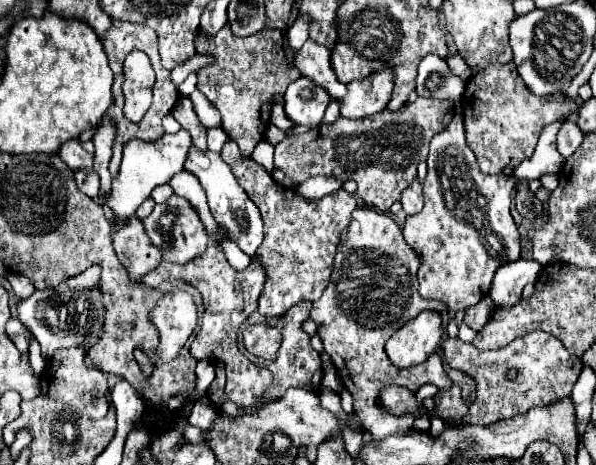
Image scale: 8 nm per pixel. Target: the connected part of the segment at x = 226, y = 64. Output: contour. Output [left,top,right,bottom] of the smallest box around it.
[195,25,301,157]

